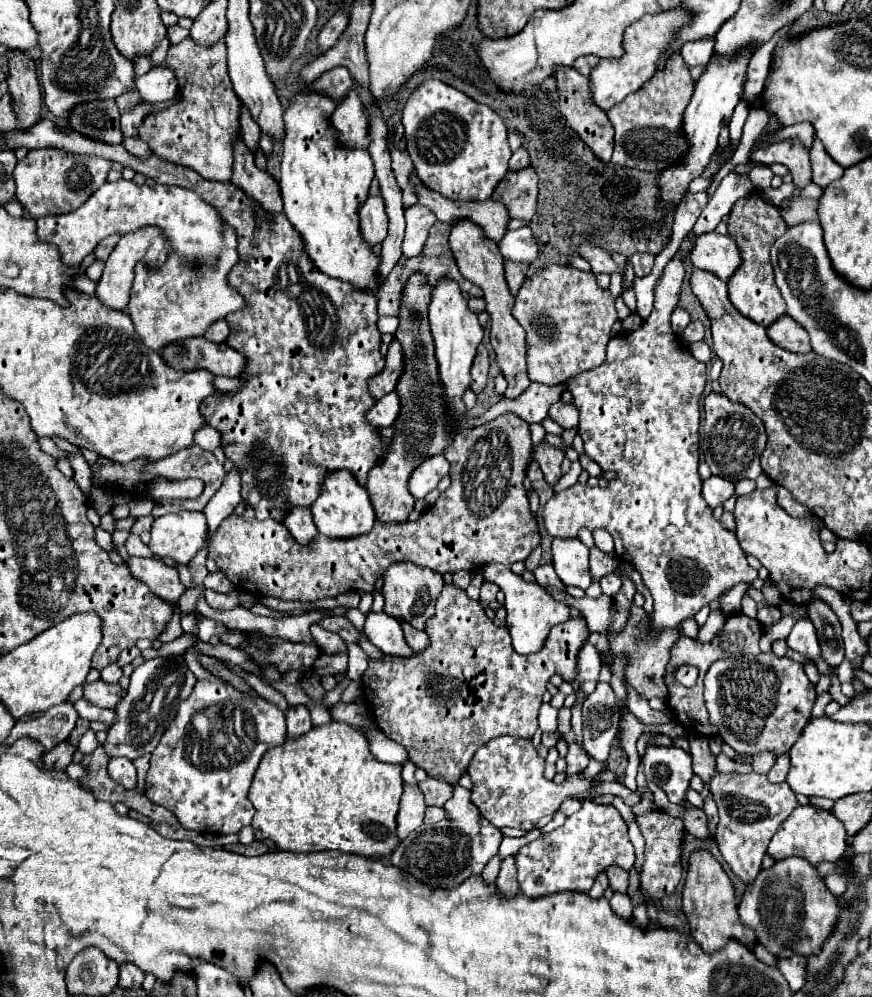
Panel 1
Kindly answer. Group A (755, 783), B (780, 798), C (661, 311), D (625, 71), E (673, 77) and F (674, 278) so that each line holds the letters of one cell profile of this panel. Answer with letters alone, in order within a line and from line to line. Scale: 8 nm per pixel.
A B
C F
D
E

